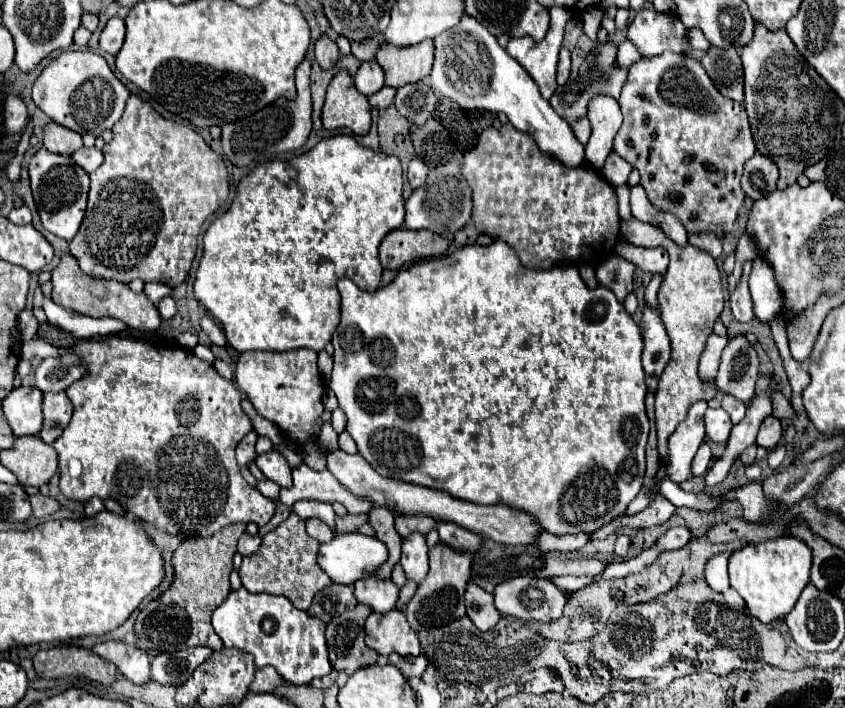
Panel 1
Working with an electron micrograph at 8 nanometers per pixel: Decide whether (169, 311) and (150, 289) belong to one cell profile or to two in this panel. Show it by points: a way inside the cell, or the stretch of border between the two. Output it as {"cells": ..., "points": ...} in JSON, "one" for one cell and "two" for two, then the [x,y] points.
{"cells":"two","points":[[157,306],[165,297],[171,296]]}

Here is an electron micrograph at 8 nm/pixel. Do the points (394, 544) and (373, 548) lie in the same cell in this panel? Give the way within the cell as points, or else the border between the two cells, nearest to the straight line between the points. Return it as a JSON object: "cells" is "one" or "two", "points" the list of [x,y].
{"cells":"two","points":[[375,536],[389,548],[389,559],[377,569],[375,574]]}

